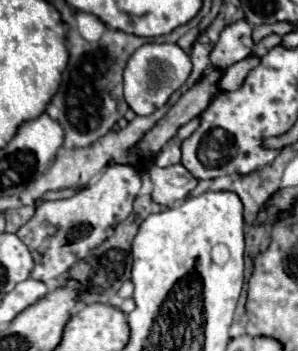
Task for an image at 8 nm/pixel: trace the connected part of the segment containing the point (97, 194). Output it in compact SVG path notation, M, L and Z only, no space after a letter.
M114 164L104 168L98 184L80 190L72 198L42 202L36 208L36 214L18 230L18 238L26 242L34 256L36 266L30 276L40 282L50 282L56 280L60 274L66 274L76 264L76 260L87 258L88 252L94 246L100 246L108 238L108 232L112 232L122 220L128 218L138 190L138 168Z

